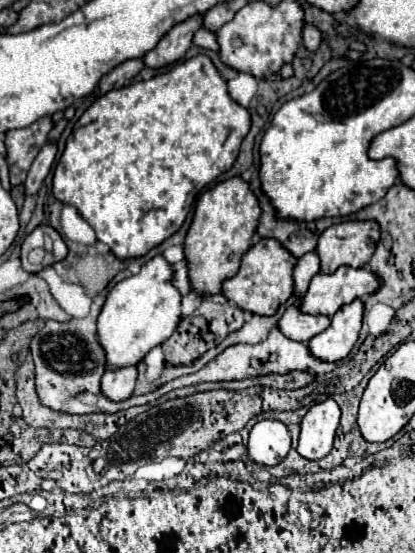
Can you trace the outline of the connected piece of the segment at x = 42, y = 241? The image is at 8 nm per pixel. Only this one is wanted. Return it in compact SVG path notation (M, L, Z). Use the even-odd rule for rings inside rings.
M43 223L39 227L35 227L33 233L29 233L29 237L23 241L21 245L21 261L23 261L23 269L29 271L29 273L39 273L41 269L65 259L65 255L69 253L63 237L59 235L57 229L53 229L49 223ZM37 247L43 247L47 253L45 253L45 259L41 265L31 265L27 261L27 255L31 249L37 249Z

